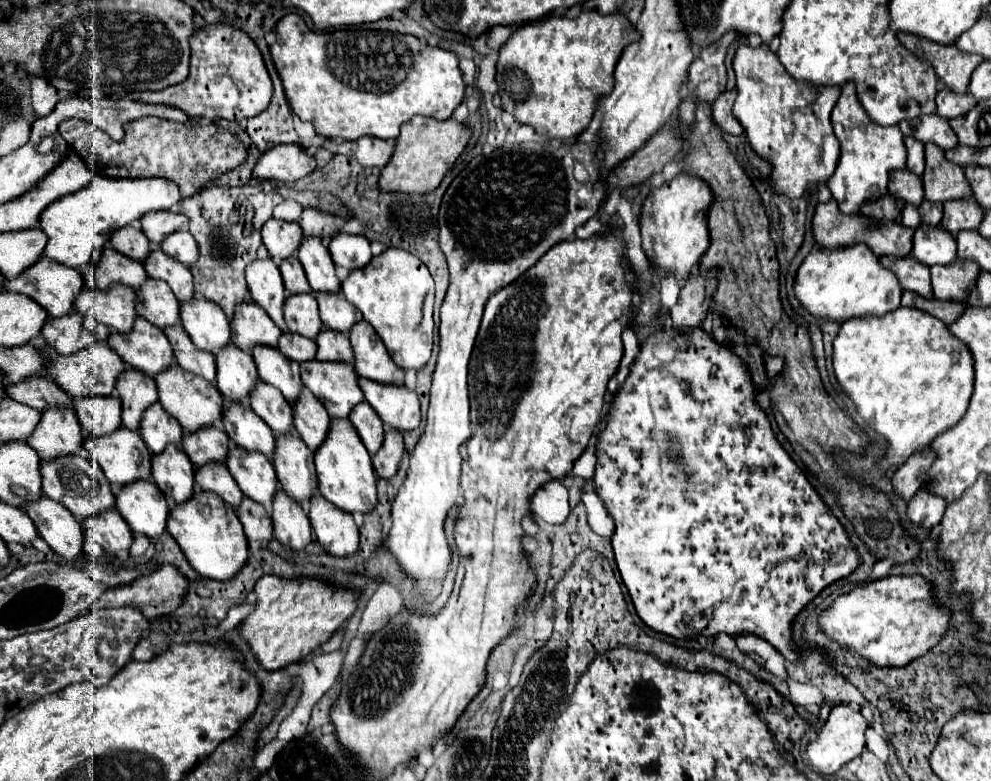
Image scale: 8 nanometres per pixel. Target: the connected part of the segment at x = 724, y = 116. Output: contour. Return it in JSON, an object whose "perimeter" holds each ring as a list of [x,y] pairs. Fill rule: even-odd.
{"perimeter":[[[725,91],[721,93],[715,103],[711,105],[711,115],[715,119],[715,123],[725,131],[725,133],[731,133],[731,135],[741,135],[743,133],[743,127],[739,125],[739,121],[735,121],[733,113],[731,113],[731,107],[733,107],[733,101],[735,101],[735,91]]]}

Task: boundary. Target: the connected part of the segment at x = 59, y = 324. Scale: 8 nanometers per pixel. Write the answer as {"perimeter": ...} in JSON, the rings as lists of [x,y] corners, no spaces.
{"perimeter":[[[77,311],[59,319],[47,319],[41,329],[41,335],[55,351],[57,351],[57,339],[61,339],[59,345],[63,355],[77,353],[79,349],[85,349],[97,341],[95,335],[89,329],[85,329],[83,315],[79,315]]]}

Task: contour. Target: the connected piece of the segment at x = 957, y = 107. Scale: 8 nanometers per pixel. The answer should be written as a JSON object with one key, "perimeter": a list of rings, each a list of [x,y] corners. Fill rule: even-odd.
{"perimeter":[[[941,87],[937,93],[937,111],[935,113],[939,113],[939,117],[943,117],[947,121],[951,121],[955,117],[963,117],[973,107],[975,107],[975,99],[969,97],[969,93],[957,95],[945,87]]]}

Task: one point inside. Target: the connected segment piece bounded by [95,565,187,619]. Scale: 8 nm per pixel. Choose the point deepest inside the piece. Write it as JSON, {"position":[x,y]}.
{"position":[157,594]}

